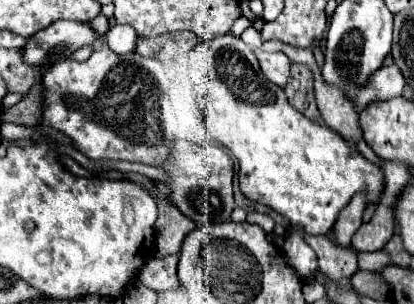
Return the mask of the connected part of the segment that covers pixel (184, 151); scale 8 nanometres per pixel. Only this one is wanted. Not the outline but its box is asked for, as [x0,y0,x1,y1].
[162,142,234,226]

